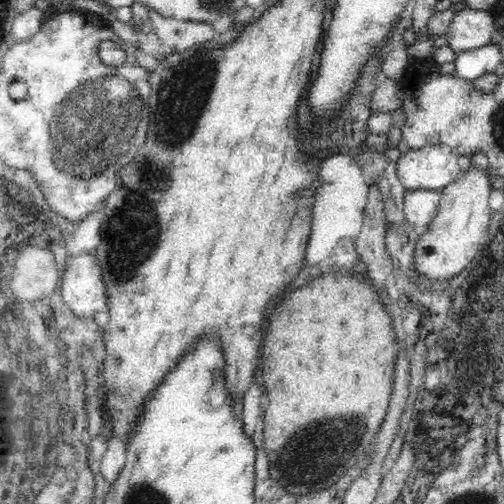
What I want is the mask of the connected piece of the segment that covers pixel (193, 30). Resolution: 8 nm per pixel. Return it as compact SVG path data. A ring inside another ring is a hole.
M154 9L149 11L151 20L151 32L157 34L159 41L170 46L171 52L182 54L184 50L196 48L206 40L214 38L214 27L208 22L190 22L166 18L158 14Z

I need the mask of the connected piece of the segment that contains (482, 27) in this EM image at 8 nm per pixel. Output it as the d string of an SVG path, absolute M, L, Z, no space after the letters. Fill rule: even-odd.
M464 9L456 12L446 33L448 46L455 53L476 50L490 44L494 17L490 11Z

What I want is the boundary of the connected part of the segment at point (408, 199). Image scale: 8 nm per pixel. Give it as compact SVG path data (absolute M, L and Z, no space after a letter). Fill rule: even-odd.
M406 191L404 206L406 219L413 226L429 226L438 214L440 202L441 192L438 191Z

